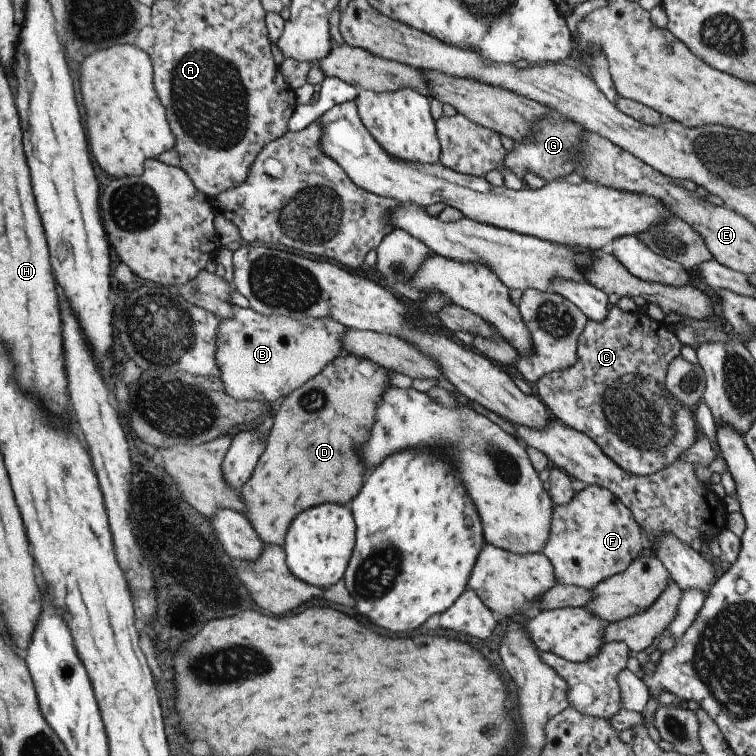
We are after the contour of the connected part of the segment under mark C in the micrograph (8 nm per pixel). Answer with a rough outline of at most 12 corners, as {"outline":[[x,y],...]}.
{"outline":[[611,306],[536,394],[628,474],[700,436],[666,390],[682,344]]}

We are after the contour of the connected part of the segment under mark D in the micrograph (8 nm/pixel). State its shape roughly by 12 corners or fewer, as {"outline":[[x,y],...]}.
{"outline":[[336,357],[273,415],[240,488],[266,545],[348,505],[386,370]]}

